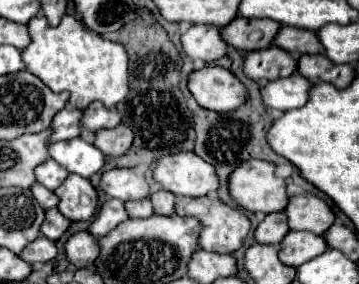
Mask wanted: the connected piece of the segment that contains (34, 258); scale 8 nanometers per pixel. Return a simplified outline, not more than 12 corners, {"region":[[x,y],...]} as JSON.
{"region":[[38,236],[20,254],[28,264],[56,256],[56,244]]}

